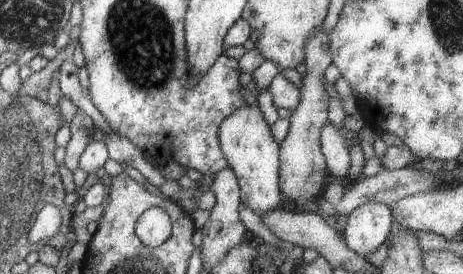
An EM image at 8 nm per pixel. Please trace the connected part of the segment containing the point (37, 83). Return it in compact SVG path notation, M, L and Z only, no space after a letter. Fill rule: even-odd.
M71 39L64 51L59 51L59 54L52 60L49 60L48 65L37 72L32 72L30 77L22 80L21 87L17 92L21 96L30 96L40 101L48 101L48 89L50 81L52 81L52 73L58 70L64 63L64 60L70 60L73 57L76 47L79 46L79 41Z

